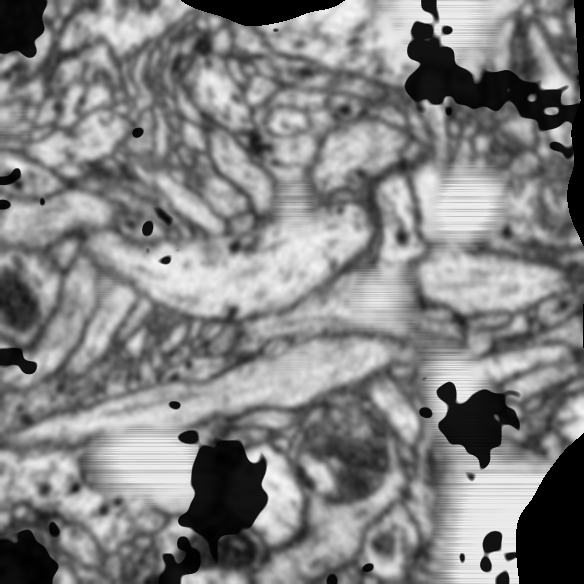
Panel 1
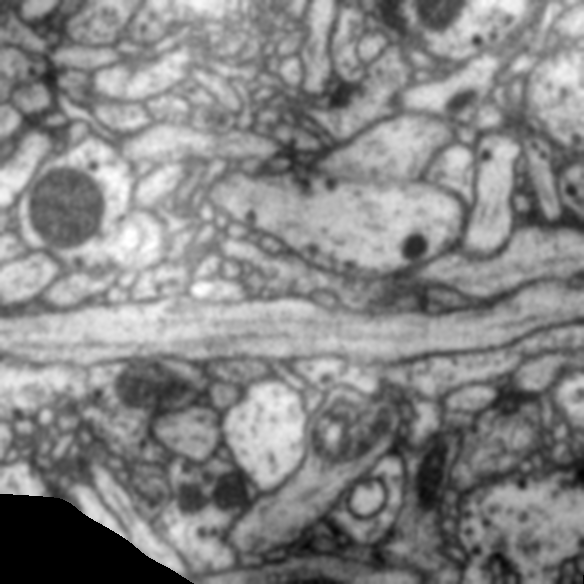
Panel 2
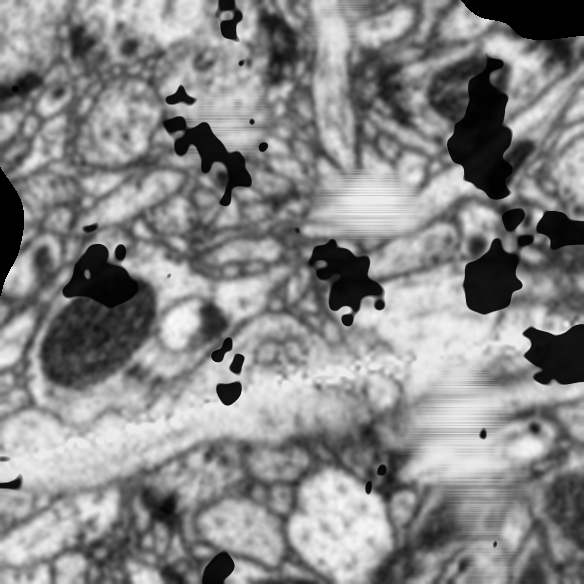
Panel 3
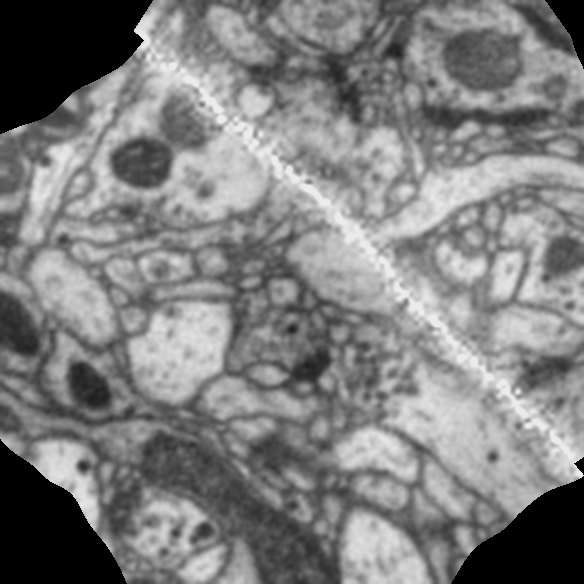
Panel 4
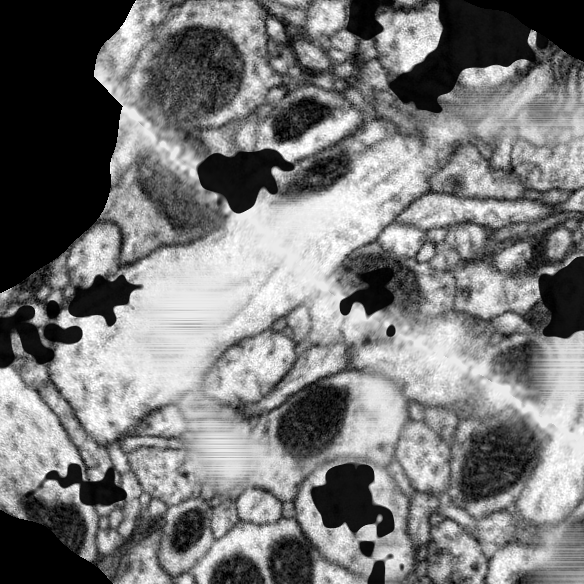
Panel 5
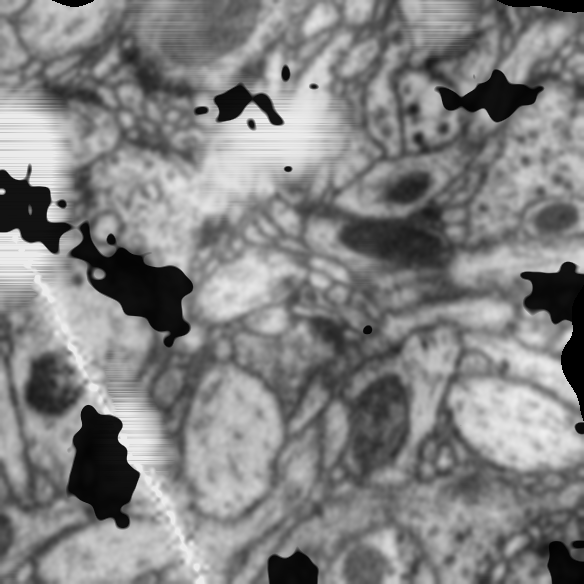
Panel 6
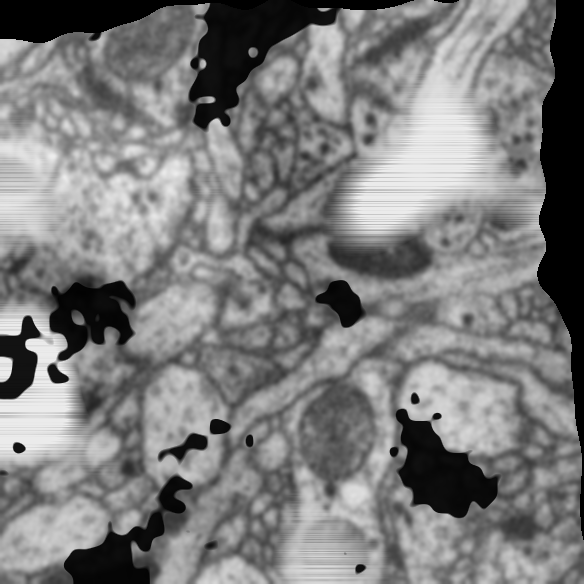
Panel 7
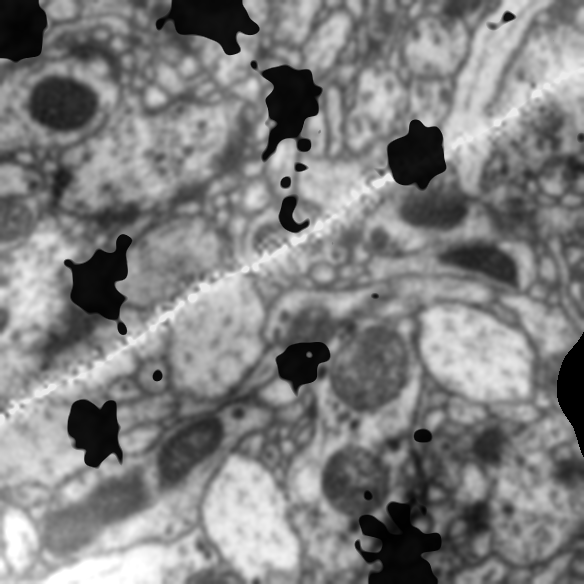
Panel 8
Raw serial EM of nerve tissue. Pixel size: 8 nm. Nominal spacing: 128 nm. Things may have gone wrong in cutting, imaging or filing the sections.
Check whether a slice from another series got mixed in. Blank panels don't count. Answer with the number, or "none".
5

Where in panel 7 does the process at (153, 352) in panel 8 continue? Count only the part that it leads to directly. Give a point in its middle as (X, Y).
(126, 415)

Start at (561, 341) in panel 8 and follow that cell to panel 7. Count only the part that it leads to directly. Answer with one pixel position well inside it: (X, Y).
(570, 418)

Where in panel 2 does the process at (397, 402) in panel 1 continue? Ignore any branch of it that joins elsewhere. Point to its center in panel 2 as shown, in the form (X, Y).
(427, 417)

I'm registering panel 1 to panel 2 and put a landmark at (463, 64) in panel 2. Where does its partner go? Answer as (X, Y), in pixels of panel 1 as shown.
(375, 91)

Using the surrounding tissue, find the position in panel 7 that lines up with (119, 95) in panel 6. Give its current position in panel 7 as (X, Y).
(71, 110)

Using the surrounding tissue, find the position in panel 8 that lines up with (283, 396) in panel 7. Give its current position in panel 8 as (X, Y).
(324, 331)

